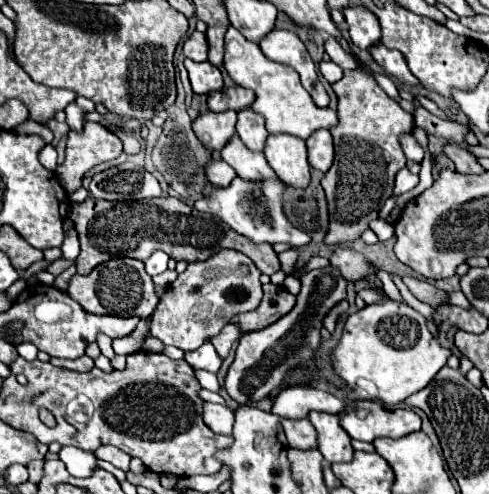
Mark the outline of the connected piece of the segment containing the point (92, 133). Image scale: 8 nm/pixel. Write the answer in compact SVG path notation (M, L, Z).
M96 122L84 123L82 133L68 133L66 159L56 168L60 185L68 195L82 187L82 177L94 165L114 159L122 153L122 141Z

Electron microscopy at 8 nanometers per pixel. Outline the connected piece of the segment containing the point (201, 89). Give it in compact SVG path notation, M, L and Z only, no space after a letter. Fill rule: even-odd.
M186 59L184 65L186 65L186 71L190 75L190 83L192 83L194 93L208 95L212 91L222 91L224 89L222 73L212 63L208 63L208 61L196 63L192 59Z

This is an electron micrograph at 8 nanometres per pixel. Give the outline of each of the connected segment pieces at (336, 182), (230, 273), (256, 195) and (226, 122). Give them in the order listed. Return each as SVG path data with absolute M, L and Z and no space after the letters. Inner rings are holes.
M362 69L344 71L344 77L332 85L338 95L338 125L330 129L336 157L322 179L326 191L330 225L324 237L326 245L342 245L358 239L368 223L380 219L384 201L394 193L394 177L406 165L400 147L400 135L414 129L414 117L390 99L378 83Z
M226 249L208 257L206 261L190 263L184 273L178 275L174 283L168 285L162 295L156 311L152 313L154 325L150 321L150 333L158 337L164 345L174 345L184 351L194 351L204 341L216 337L226 323L234 315L256 309L262 299L262 283L260 269L246 255ZM246 263L250 267L250 275L238 275L236 267Z
M236 177L232 181L230 187L226 189L218 189L214 191L210 197L202 197L194 203L194 207L198 211L210 213L220 217L224 223L228 223L236 233L252 239L254 243L288 243L290 247L298 249L302 245L306 245L310 241L310 237L296 229L284 215L282 211L282 189L284 183L282 181L260 181L260 183L252 183L252 181L244 181L240 177Z
M210 111L206 115L200 115L192 123L192 129L210 153L222 151L224 143L228 143L236 135L236 111L224 113Z

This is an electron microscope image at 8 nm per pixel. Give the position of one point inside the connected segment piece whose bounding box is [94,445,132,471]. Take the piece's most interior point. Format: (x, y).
(118, 458)

